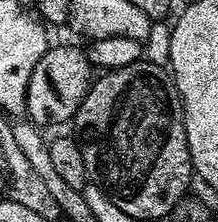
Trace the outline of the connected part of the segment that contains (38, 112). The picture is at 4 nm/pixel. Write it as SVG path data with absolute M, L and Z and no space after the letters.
M57 44L50 46L29 73L26 116L39 127L46 127L45 125L51 123L70 122L91 84L89 72L91 66L82 48Z

